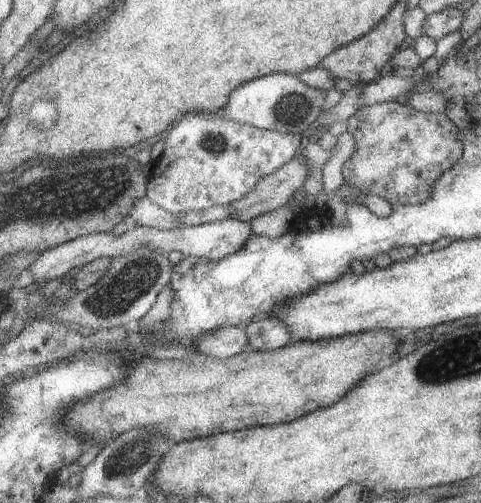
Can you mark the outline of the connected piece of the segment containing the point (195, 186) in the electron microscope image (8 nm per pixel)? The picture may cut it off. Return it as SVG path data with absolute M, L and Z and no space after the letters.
M191 113L182 117L178 125L168 129L164 152L148 167L147 197L150 203L180 216L184 211L196 211L214 206L229 205L244 197L256 183L274 173L278 167L290 161L300 150L301 134L282 134L253 125L230 120L223 114Z

